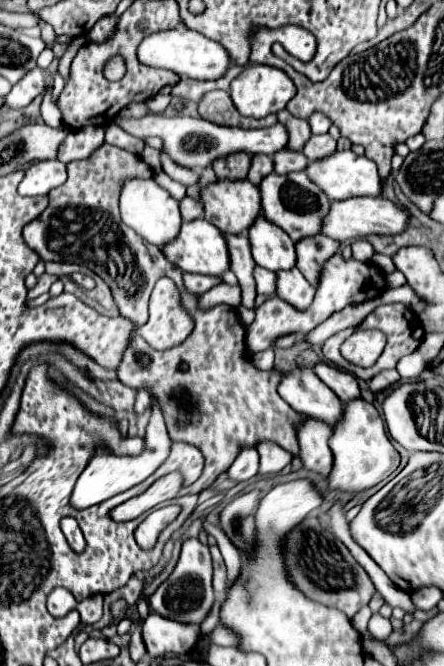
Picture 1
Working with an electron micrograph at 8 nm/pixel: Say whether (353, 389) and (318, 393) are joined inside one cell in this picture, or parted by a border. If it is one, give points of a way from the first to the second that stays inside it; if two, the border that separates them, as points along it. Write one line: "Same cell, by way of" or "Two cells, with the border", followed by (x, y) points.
Two cells, with the border (313, 370), (317, 377), (334, 393), (334, 396), (337, 396), (338, 400), (346, 404)

